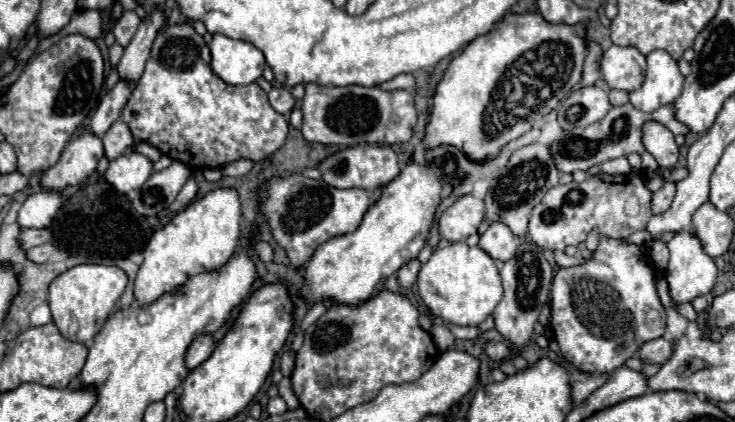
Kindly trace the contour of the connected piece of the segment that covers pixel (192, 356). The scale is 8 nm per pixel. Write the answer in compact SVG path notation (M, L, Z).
M198 335L188 351L186 351L186 357L184 357L184 365L188 369L194 369L198 367L200 363L204 363L204 359L208 359L208 355L212 353L212 347L216 347L216 341L212 339L212 335Z

